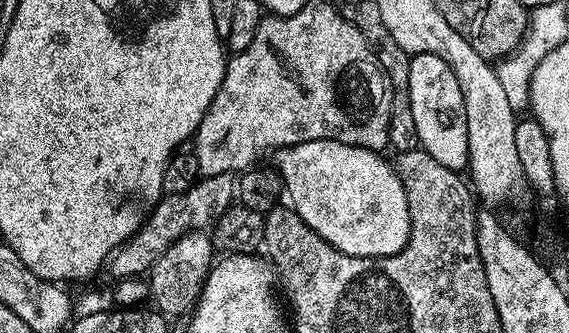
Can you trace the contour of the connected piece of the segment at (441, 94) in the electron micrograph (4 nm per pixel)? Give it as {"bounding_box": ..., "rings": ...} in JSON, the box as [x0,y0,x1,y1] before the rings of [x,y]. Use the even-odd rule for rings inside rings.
{"bounding_box":[410,54,468,172],"rings":[[[418,54],[410,59],[410,110],[418,129],[420,147],[430,158],[442,162],[451,172],[468,166],[466,138],[466,106],[454,70],[438,58],[438,54]]]}

